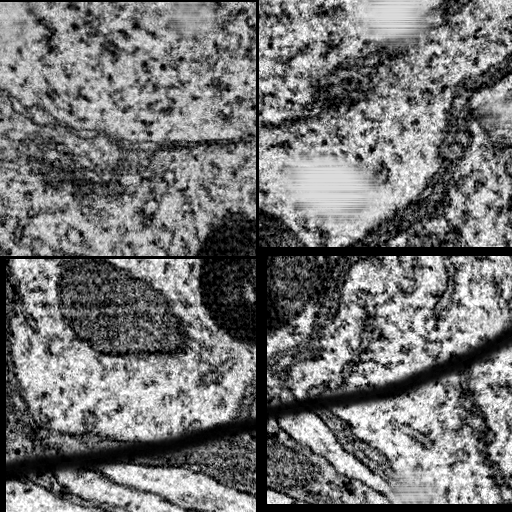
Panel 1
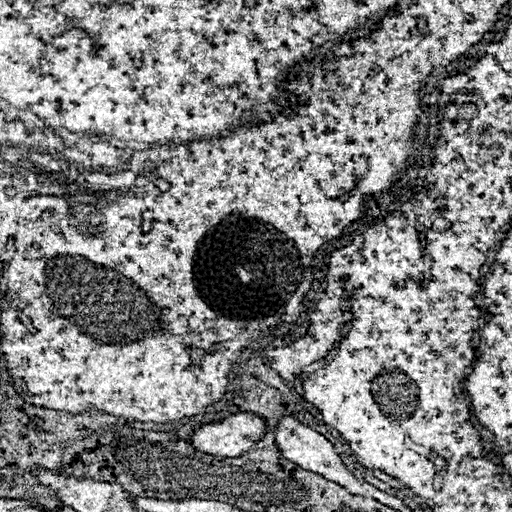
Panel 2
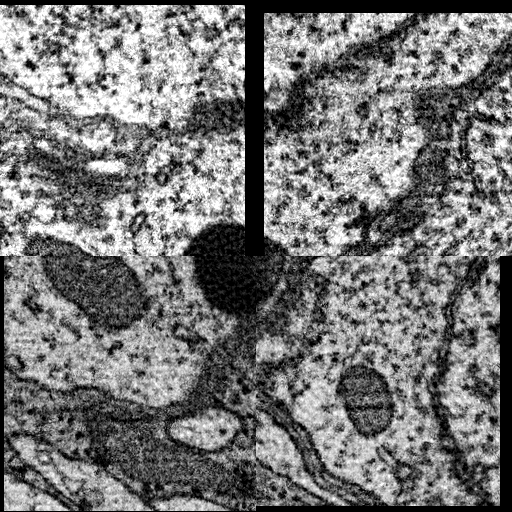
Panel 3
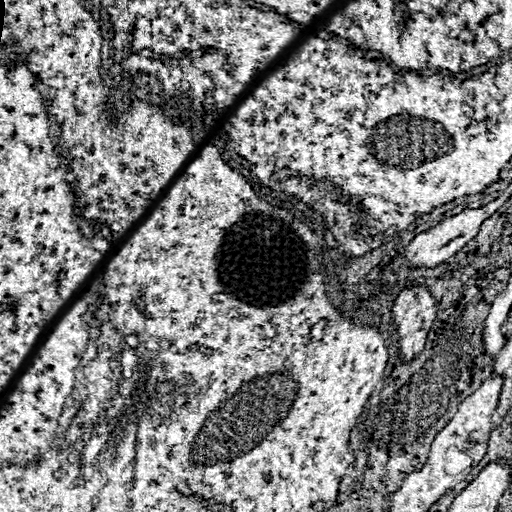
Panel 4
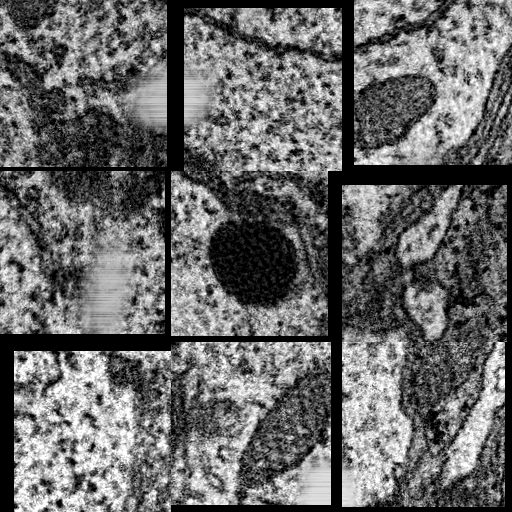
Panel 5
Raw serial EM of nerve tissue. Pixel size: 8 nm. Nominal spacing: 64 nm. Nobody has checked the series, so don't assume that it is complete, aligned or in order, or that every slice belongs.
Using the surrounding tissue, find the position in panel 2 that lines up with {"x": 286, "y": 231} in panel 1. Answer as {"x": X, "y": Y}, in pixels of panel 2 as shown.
{"x": 277, "y": 231}

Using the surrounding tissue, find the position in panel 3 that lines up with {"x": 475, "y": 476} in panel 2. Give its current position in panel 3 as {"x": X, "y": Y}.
{"x": 449, "y": 485}

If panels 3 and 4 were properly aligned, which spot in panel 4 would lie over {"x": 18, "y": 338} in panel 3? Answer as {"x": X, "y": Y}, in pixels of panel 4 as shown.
{"x": 296, "y": 495}

